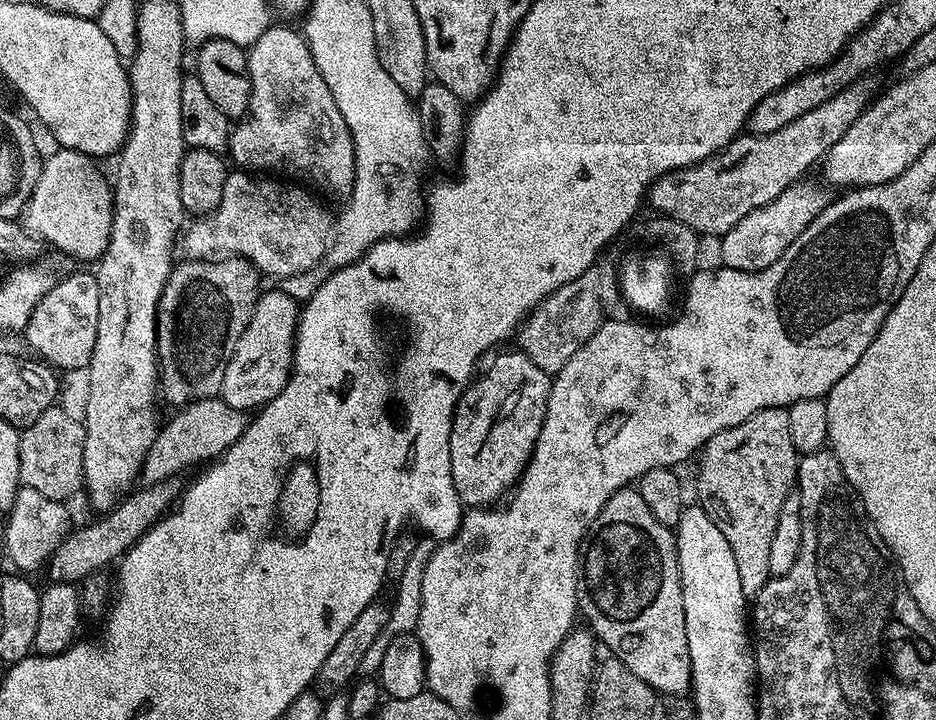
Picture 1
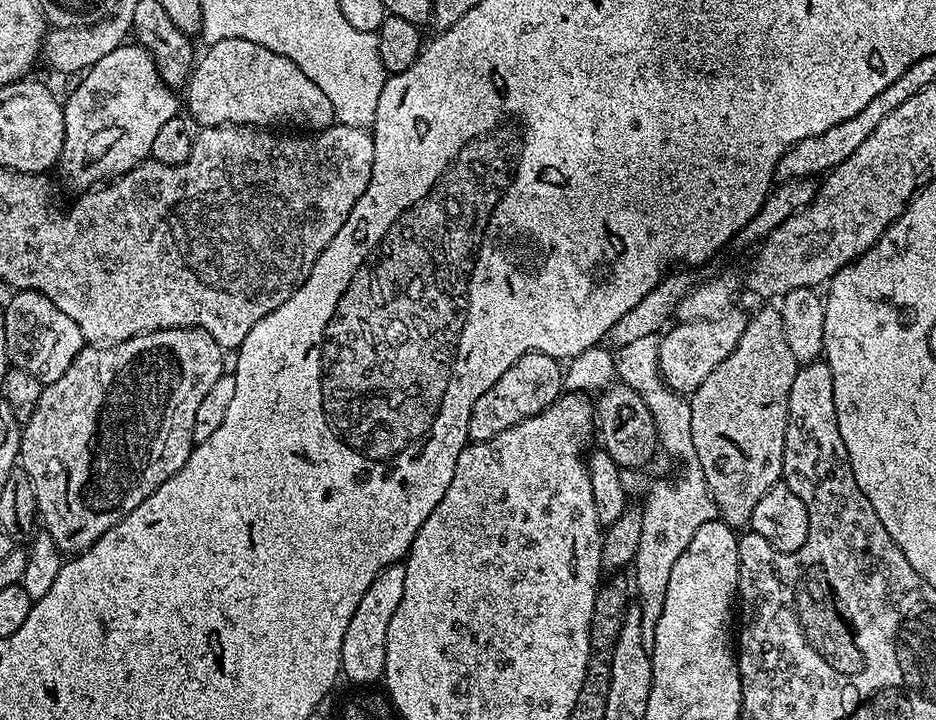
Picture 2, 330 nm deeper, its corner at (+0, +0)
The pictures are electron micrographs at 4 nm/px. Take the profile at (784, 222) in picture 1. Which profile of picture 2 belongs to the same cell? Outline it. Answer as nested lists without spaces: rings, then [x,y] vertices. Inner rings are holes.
[[[736,311],[723,312],[712,320],[690,320],[676,326],[680,328],[669,327],[663,333],[660,348],[660,377],[674,392],[681,394],[696,392],[698,386],[702,386],[702,382],[706,382],[708,375],[718,367],[718,362],[722,362],[735,350],[749,322],[747,315],[743,316]]]

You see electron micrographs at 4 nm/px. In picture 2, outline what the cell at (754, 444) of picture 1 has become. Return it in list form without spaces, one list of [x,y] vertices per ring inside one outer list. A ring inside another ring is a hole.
[[[779,307],[760,308],[756,313],[751,313],[746,330],[742,332],[742,338],[738,340],[738,346],[731,352],[726,359],[718,362],[718,367],[712,371],[698,386],[698,390],[691,393],[689,404],[691,413],[691,437],[694,440],[694,447],[698,452],[698,459],[702,462],[703,473],[709,486],[709,492],[716,504],[719,519],[729,524],[733,530],[744,530],[752,523],[754,506],[758,506],[758,501],[762,499],[762,494],[770,490],[776,484],[781,483],[784,475],[784,447],[786,446],[786,422],[788,421],[788,403],[790,402],[790,386],[794,382],[794,374],[797,370],[794,353],[790,351],[790,345],[786,342],[786,334],[782,334],[782,314]]]

